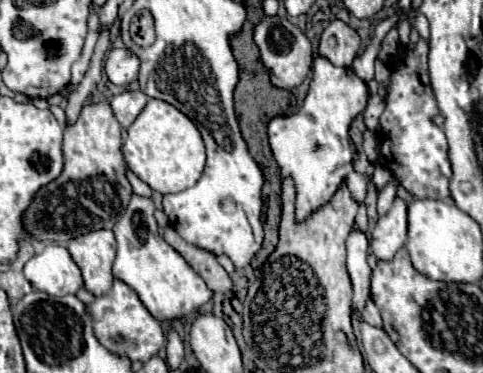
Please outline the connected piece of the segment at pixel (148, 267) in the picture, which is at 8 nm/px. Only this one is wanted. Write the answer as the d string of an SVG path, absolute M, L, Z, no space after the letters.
M135 196L127 206L123 218L113 226L117 238L117 258L113 262L113 276L131 286L141 298L143 306L161 322L171 324L177 318L193 314L197 308L213 298L203 278L173 250L161 236L159 226L153 218L155 204L149 198Z

